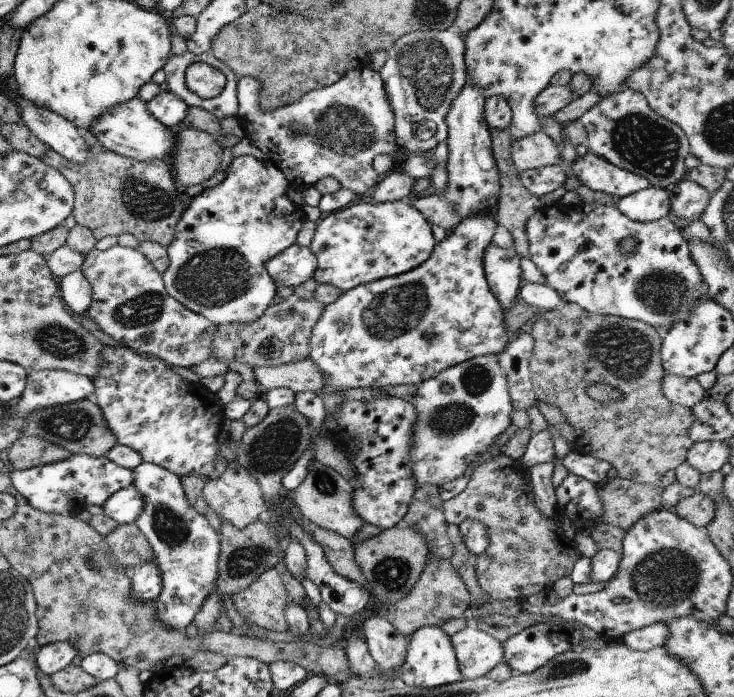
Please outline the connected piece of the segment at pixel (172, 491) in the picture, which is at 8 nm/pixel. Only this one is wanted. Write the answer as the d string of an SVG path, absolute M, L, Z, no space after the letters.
M141 462L132 472L134 475L132 486L140 493L144 501L143 511L134 524L147 540L161 574L161 591L154 600L156 618L160 621L160 625L183 632L185 627L193 621L207 596L210 596L211 592L216 589L220 538L217 532L209 526L204 516L198 514L189 505L185 499L180 478L175 474L161 466L145 462Z

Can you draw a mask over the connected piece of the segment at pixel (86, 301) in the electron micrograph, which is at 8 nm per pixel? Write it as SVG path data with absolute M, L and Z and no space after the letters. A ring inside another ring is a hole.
M80 271L63 276L59 280L58 288L60 298L69 310L81 316L86 314L91 305L92 289Z

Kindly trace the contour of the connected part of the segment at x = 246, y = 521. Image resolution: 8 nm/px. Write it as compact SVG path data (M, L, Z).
M235 460L229 462L225 471L217 478L207 480L202 489L202 498L208 508L214 510L219 520L229 522L237 529L243 529L266 513L267 502L262 498L260 486L255 478L248 474L247 468Z

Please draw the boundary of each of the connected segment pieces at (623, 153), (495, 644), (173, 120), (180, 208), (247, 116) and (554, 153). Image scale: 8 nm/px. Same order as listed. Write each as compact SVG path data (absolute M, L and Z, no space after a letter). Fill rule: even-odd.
M623 87L609 97L601 97L578 122L586 131L584 144L589 153L645 178L649 186L671 192L671 188L686 178L684 159L689 152L685 134L675 124L652 112L639 92Z
M467 625L463 630L455 632L449 638L462 679L475 679L485 676L498 663L502 663L503 650L501 643L473 625Z
M160 91L155 98L146 103L146 108L152 117L165 127L176 129L186 118L189 107L170 91Z
M98 144L88 148L88 160L81 165L64 160L49 148L40 160L46 166L56 169L69 182L74 191L73 219L76 225L87 228L96 241L105 236L118 237L122 233L131 234L139 243L152 241L165 248L173 241L177 222L185 210L186 198L175 182L169 162L161 159L150 162L137 161L106 150Z
M368 66L360 70L349 70L334 84L323 89L314 89L303 94L296 103L274 109L273 111L261 111L258 106L258 93L260 85L255 78L242 77L236 83L236 100L238 108L234 118L239 122L244 137L271 160L274 168L277 168L285 181L292 187L313 187L315 182L326 177L332 177L340 183L340 187L348 189L356 201L367 198L371 188L380 180L380 176L372 168L372 160L375 155L389 154L398 166L398 161L393 157L396 144L393 135L393 114L387 103L383 84L378 72L373 72ZM292 125L302 127L294 129Z
M539 130L516 142L513 140L510 158L519 174L528 169L562 165L558 147L547 134Z

